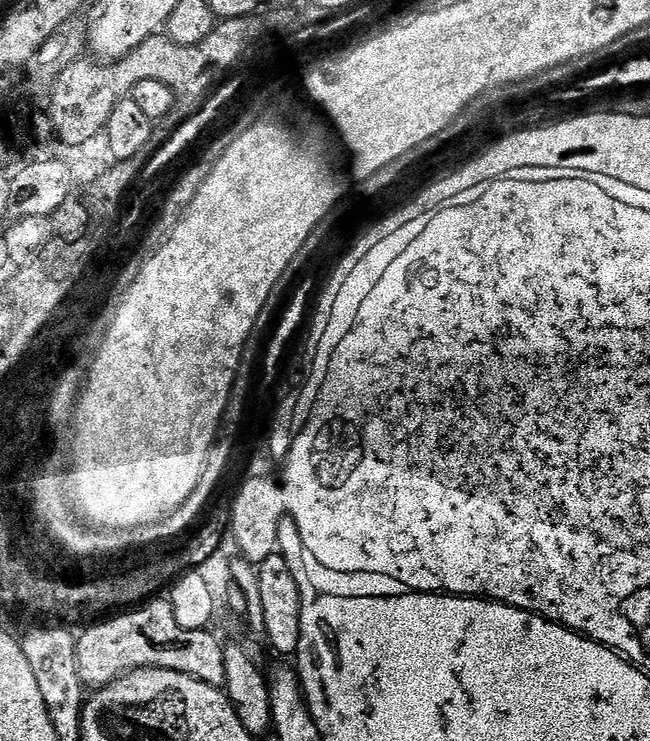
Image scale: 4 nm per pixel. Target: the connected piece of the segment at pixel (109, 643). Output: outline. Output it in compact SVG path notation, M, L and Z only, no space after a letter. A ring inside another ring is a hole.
M156 598L135 610L124 610L111 618L101 619L93 623L96 624L93 628L79 633L79 677L85 685L112 684L139 668L169 668L197 678L203 675L202 660L210 660L214 656L212 640L207 636L209 633L204 630L188 632L178 626L171 603L160 599L164 598Z

